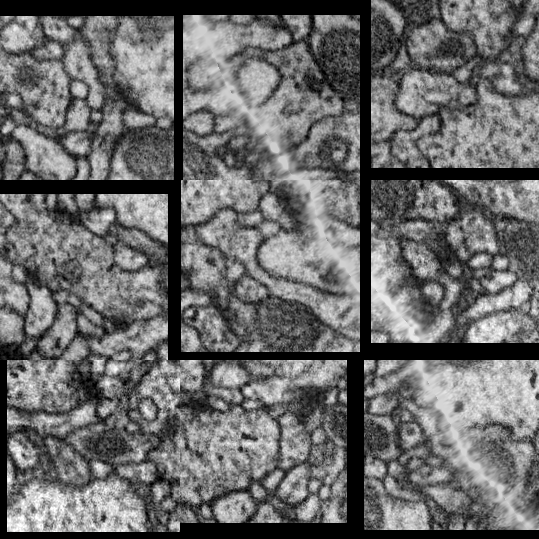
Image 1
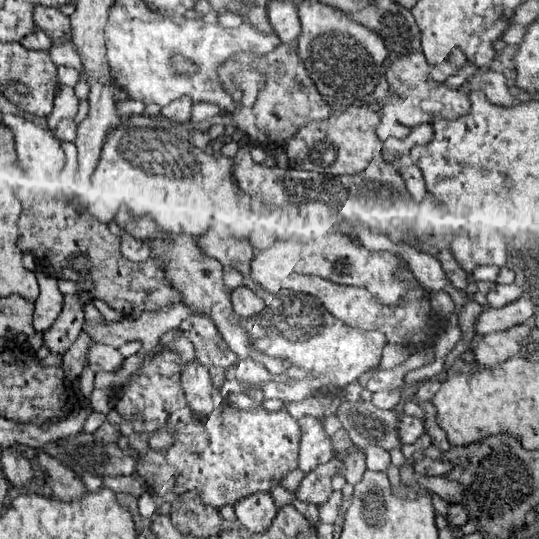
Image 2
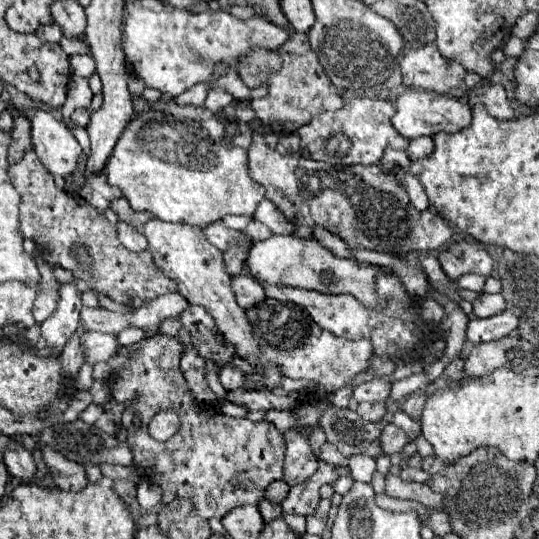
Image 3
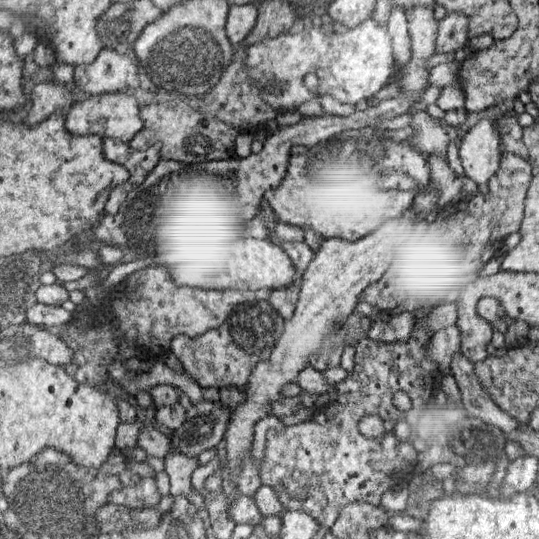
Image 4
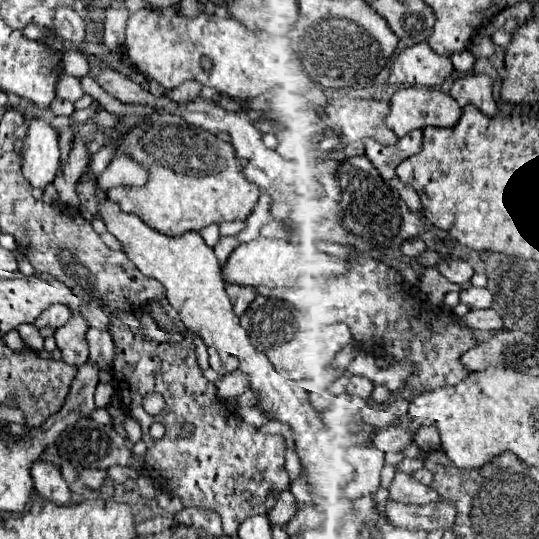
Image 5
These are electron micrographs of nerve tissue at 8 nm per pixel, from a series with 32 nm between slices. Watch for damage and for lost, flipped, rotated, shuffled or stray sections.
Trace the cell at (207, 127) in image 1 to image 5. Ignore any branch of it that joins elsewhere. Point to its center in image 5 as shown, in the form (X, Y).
(190, 90)

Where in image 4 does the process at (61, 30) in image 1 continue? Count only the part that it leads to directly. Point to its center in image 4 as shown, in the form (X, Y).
(453, 27)

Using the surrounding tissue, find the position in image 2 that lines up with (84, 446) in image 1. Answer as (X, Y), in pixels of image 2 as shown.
(74, 457)

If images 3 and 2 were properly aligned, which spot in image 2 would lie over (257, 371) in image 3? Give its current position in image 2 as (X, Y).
(271, 361)

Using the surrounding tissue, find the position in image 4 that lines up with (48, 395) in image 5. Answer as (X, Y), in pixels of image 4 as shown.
(508, 393)

